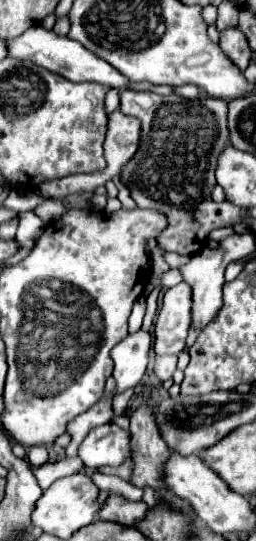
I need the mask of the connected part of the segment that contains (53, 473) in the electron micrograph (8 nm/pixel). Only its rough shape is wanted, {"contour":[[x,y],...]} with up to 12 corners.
{"contour":[[63,458],[33,468],[39,486],[77,474],[81,458]]}

